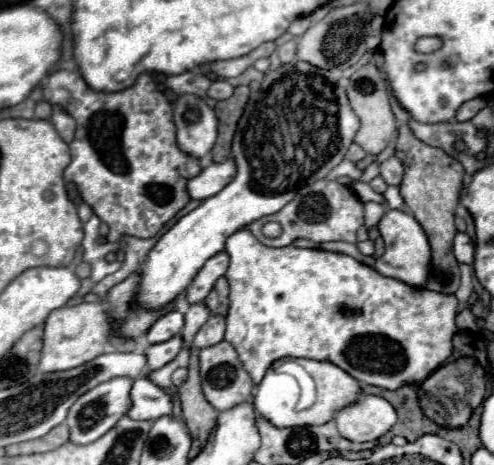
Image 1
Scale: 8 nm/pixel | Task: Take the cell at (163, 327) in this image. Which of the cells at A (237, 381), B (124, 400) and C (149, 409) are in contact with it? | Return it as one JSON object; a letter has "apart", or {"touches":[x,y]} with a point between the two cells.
{"A":"apart","B":"apart","C":"apart"}

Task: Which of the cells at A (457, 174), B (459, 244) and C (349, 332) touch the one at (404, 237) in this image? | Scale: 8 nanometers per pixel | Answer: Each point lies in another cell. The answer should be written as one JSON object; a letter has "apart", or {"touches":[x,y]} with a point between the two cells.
{"A":{"touches":[428,242]},"B":"apart","C":{"touches":[397,279]}}

